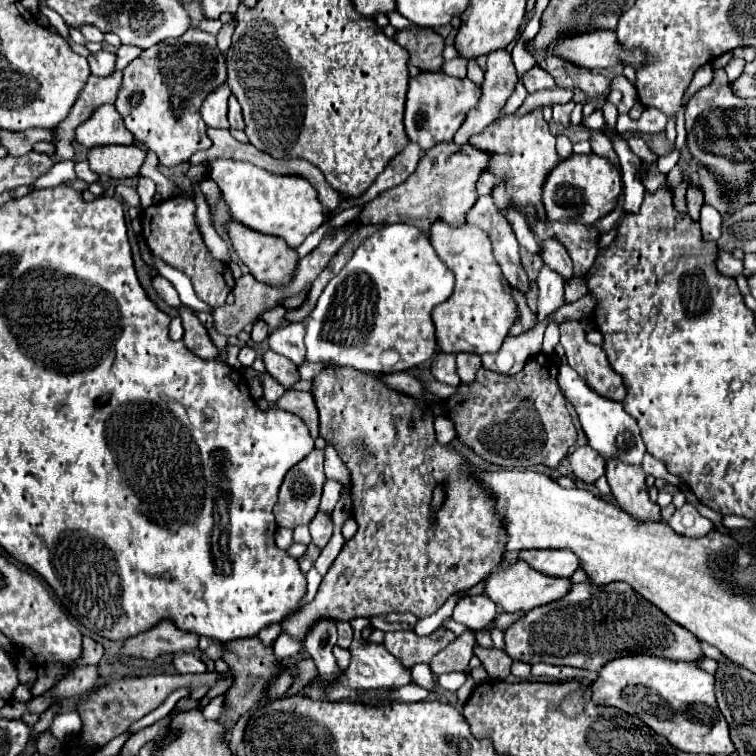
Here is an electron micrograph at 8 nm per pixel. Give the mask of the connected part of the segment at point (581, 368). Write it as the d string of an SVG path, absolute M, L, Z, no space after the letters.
M564 320L560 324L560 344L566 350L568 364L588 380L600 396L622 402L626 398L626 388L622 378L612 370L602 346L590 344L586 340L586 330L576 320Z

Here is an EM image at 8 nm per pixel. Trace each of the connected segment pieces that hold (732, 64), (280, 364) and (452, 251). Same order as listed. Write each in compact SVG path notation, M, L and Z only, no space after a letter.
M732 58L728 64L726 64L726 72L728 72L728 80L732 82L732 80L736 80L740 74L742 74L742 70L744 70L744 60L742 58Z
M268 350L262 360L266 364L268 374L272 378L276 378L280 384L284 384L286 388L290 388L298 380L298 366L292 364L286 356L280 356L280 354Z
M436 222L432 226L430 242L440 260L456 276L452 296L432 310L440 350L452 354L470 352L478 356L498 352L520 312L516 308L516 302L512 300L512 290L510 284L504 280L502 268L494 260L488 234L470 224L464 224L460 228L448 228L446 224Z

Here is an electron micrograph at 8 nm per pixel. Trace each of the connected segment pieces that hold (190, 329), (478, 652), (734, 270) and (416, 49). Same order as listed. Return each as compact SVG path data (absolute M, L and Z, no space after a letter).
M180 306L178 308L182 324L184 324L184 332L186 332L186 346L190 348L190 352L194 352L196 356L204 358L204 360L216 360L218 358L218 348L212 344L204 324L192 314L190 308Z
M474 644L474 656L480 658L480 662L484 664L488 676L492 680L506 680L510 676L510 666L512 666L512 658L498 648L482 648L478 644Z
M718 250L716 270L718 270L720 274L724 274L724 276L736 278L738 274L742 274L742 260L734 258L732 252L728 252L728 250Z
M410 26L404 30L396 30L394 40L410 52L412 66L426 70L426 72L440 70L440 66L444 62L444 58L442 58L444 40L432 28Z

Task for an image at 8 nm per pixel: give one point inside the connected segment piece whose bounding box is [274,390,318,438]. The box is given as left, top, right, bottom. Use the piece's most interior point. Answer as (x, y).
(301, 403)

